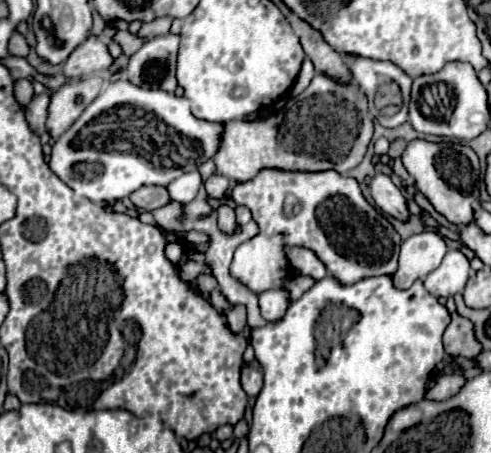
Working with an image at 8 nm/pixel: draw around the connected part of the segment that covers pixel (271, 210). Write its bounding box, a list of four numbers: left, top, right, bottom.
[233,169,399,285]

